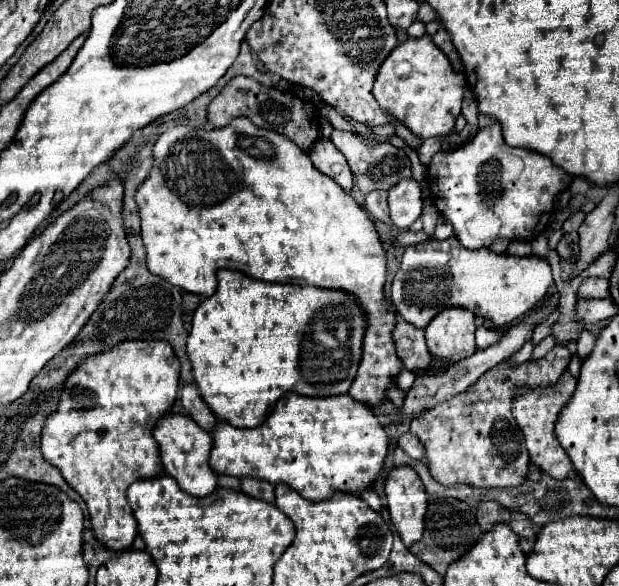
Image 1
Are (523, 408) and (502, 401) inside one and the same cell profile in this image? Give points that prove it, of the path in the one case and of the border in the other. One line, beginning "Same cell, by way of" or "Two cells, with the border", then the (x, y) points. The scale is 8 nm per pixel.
Two cells, with the border (532, 463), (524, 441), (524, 434), (512, 413), (513, 396), (516, 396), (521, 388), (551, 387), (557, 383), (562, 373), (567, 370)

